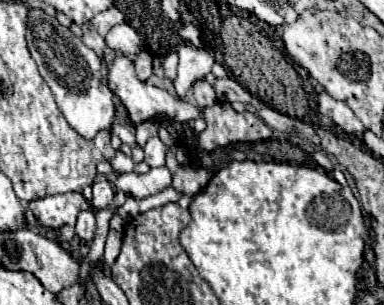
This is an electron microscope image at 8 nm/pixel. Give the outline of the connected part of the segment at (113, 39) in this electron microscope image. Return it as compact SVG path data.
M129 24L113 26L109 30L109 34L105 36L105 42L107 42L107 46L111 50L121 52L125 56L131 56L131 54L139 54L141 52L141 38L139 38L139 34Z

